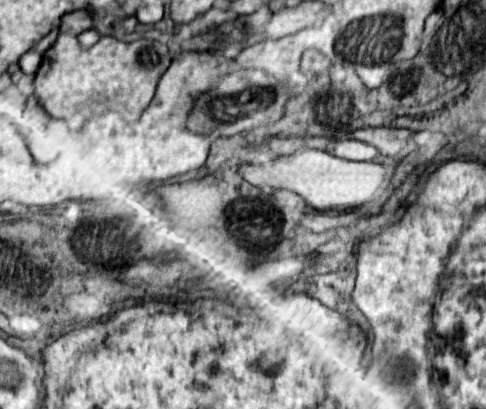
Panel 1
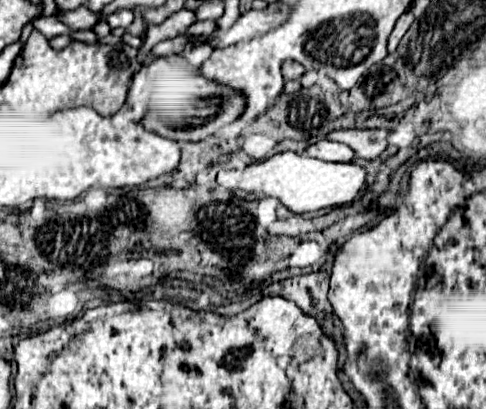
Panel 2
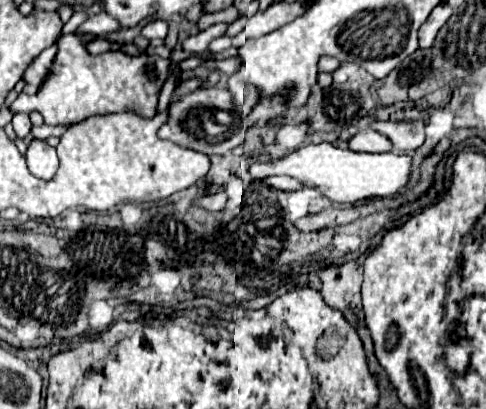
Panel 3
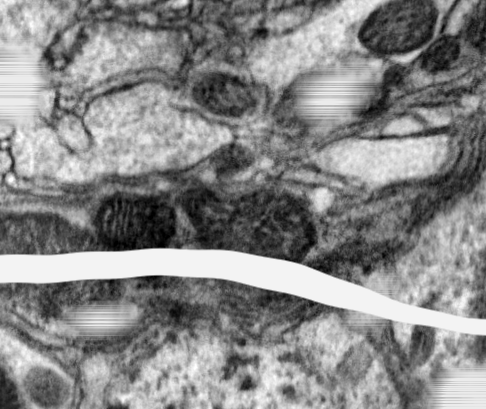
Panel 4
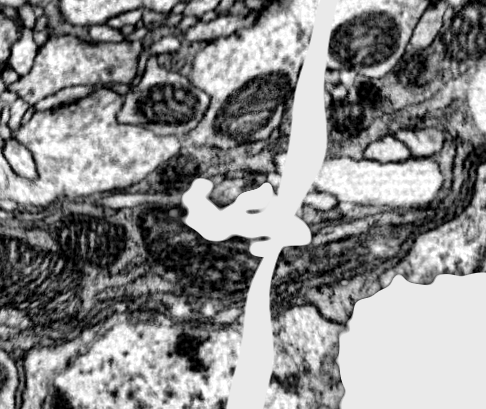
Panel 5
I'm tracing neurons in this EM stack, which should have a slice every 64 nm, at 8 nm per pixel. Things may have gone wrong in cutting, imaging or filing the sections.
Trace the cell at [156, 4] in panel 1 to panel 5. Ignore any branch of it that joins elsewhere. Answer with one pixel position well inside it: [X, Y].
[127, 18]

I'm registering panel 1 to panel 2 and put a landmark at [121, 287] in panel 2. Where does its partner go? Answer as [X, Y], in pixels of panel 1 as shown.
[155, 289]

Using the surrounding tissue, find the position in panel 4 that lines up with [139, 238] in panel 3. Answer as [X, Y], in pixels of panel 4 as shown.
[166, 207]

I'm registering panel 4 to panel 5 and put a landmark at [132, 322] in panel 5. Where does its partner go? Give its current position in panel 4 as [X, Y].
[183, 337]

